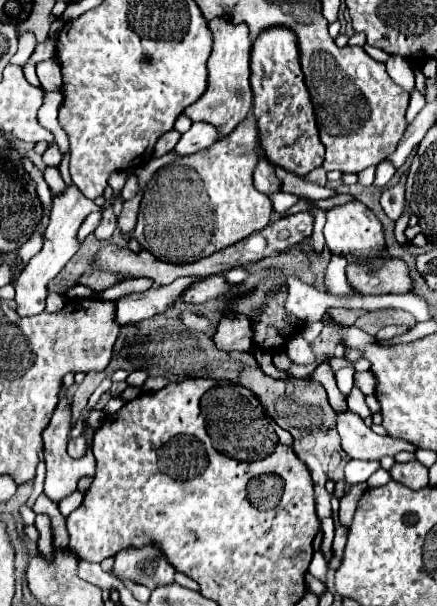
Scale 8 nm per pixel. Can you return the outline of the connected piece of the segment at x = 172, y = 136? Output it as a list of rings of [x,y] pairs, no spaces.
[[[169,130],[169,132],[165,132],[165,134],[157,140],[155,150],[153,150],[153,156],[155,156],[155,158],[159,158],[159,156],[163,156],[163,154],[171,152],[171,150],[175,148],[175,144],[179,142],[179,138],[181,138],[181,134],[179,134],[177,130]]]

